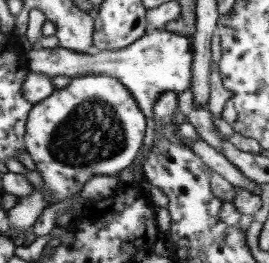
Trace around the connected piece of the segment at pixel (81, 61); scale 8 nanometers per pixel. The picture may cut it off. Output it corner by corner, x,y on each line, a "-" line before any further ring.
167,29
149,30
133,45
117,50
100,50
85,54
59,46
40,50
32,48
28,52
31,73
44,73
51,77
65,75
70,78
105,74
126,84
139,105
143,107
143,113
147,115
147,121
149,121
147,147
152,145
155,137
156,121
153,108
157,99
167,92
182,94
191,89
194,77
194,57
192,39
181,32
172,32

